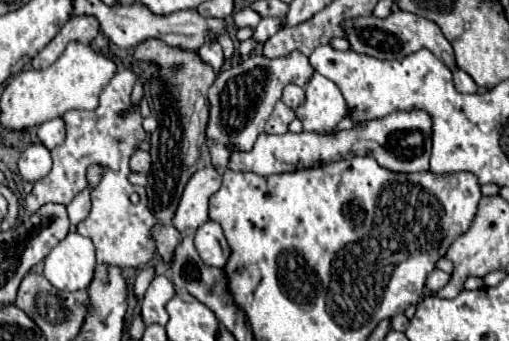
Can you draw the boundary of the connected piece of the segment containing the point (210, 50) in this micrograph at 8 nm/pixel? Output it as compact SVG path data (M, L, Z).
M217 41L203 45L203 47L199 49L199 55L201 55L201 59L203 59L205 63L209 63L215 71L219 71L219 69L223 67L223 63L225 63L223 49L221 49L221 45L219 45Z

